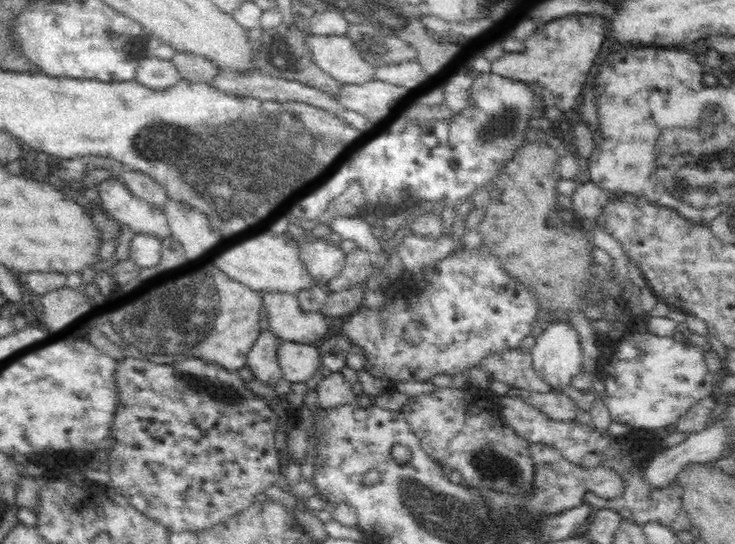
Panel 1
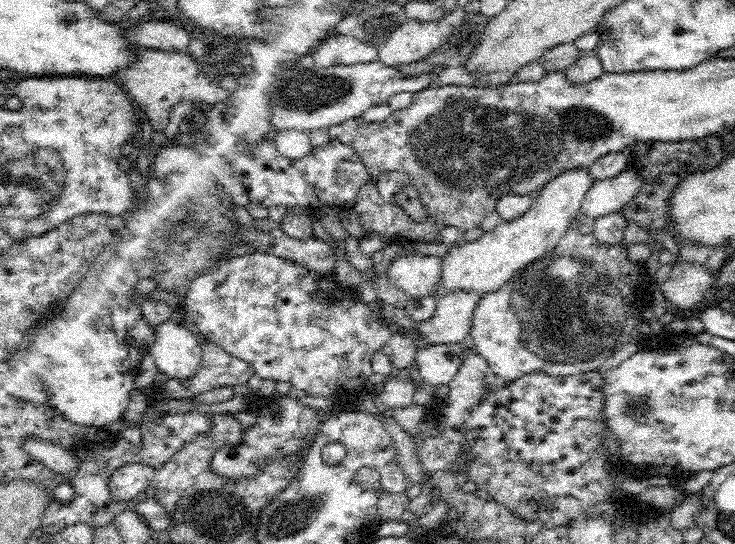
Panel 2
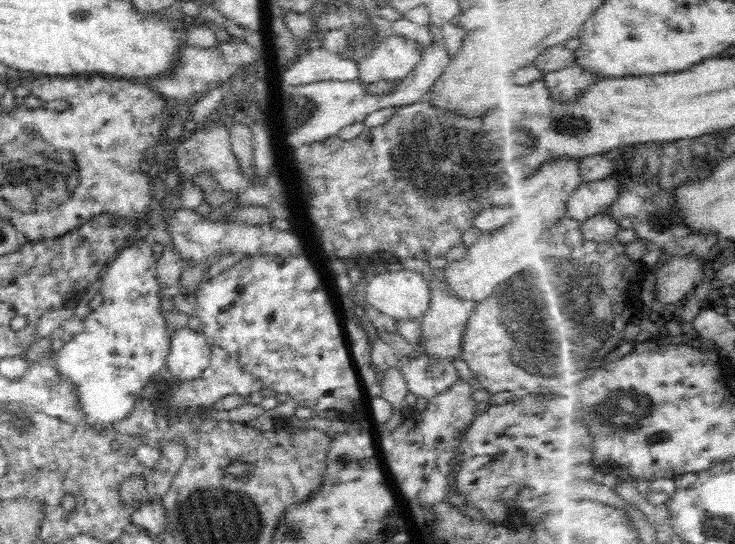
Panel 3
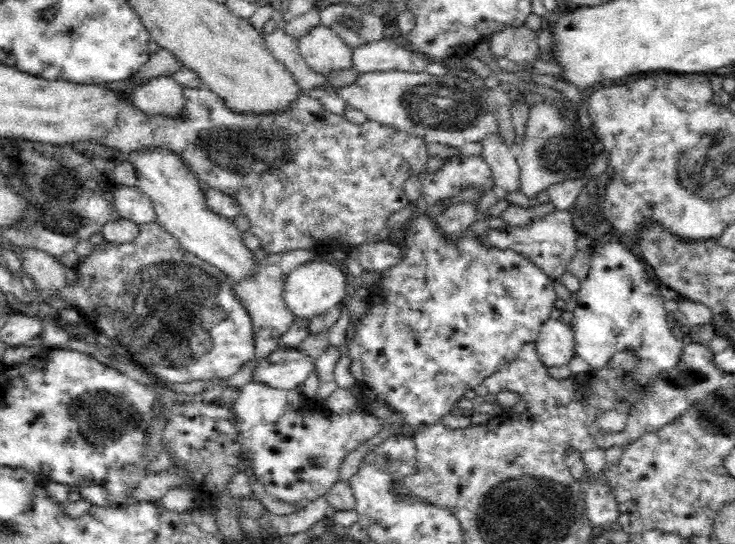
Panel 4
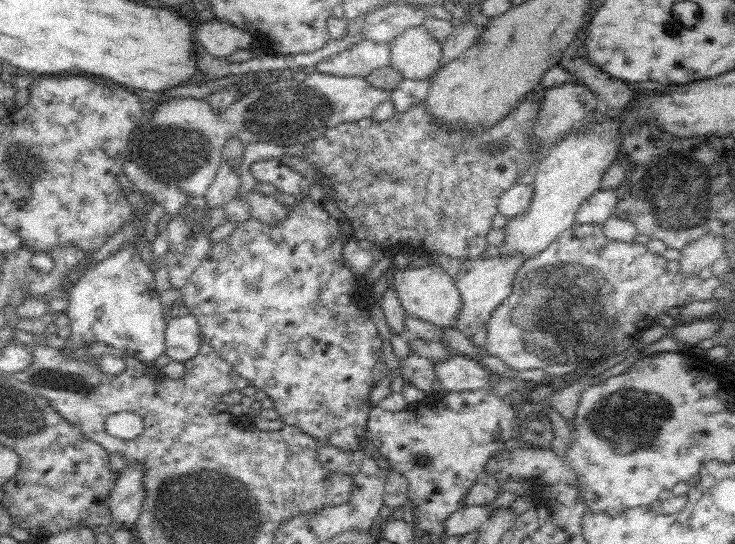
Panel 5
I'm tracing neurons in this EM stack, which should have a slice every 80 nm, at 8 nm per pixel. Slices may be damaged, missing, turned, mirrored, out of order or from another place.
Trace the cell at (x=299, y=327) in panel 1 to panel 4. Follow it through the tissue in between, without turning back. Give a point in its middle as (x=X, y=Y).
(x=263, y=293)

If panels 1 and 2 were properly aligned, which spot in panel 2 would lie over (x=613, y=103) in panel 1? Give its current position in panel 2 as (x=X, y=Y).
(x=105, y=126)

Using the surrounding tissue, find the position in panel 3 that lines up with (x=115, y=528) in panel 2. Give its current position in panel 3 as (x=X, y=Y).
(x=121, y=537)

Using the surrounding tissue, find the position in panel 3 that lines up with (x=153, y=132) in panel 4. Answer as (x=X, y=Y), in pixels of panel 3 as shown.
(x=570, y=128)

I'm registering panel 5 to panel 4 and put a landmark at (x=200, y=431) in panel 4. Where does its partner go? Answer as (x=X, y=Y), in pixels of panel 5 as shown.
(x=534, y=431)

